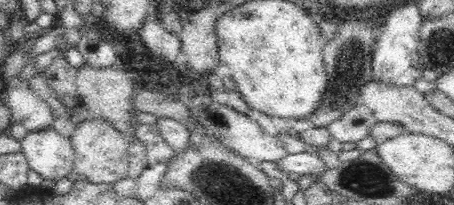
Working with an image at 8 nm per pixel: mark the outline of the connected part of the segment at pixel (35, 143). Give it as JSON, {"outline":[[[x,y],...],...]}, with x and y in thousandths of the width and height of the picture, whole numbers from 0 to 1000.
{"outline":[[[121,629],[59,639],[44,683],[64,820],[95,873],[143,868],[163,829],[163,732],[156,688]]]}

